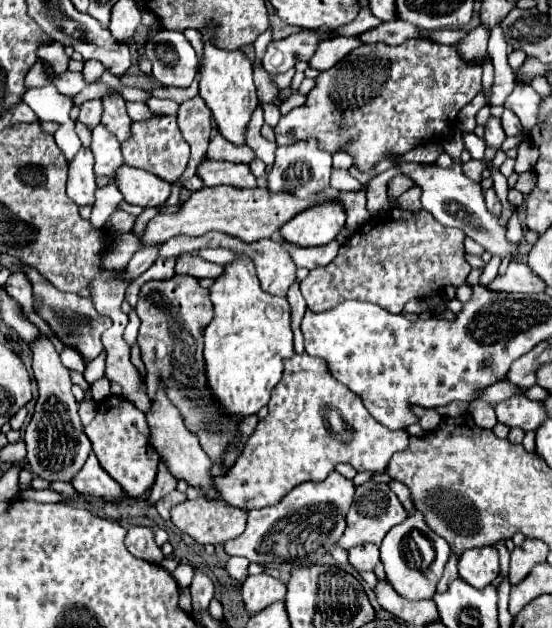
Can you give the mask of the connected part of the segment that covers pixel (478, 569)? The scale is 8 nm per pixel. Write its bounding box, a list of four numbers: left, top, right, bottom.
[459,546,499,588]

